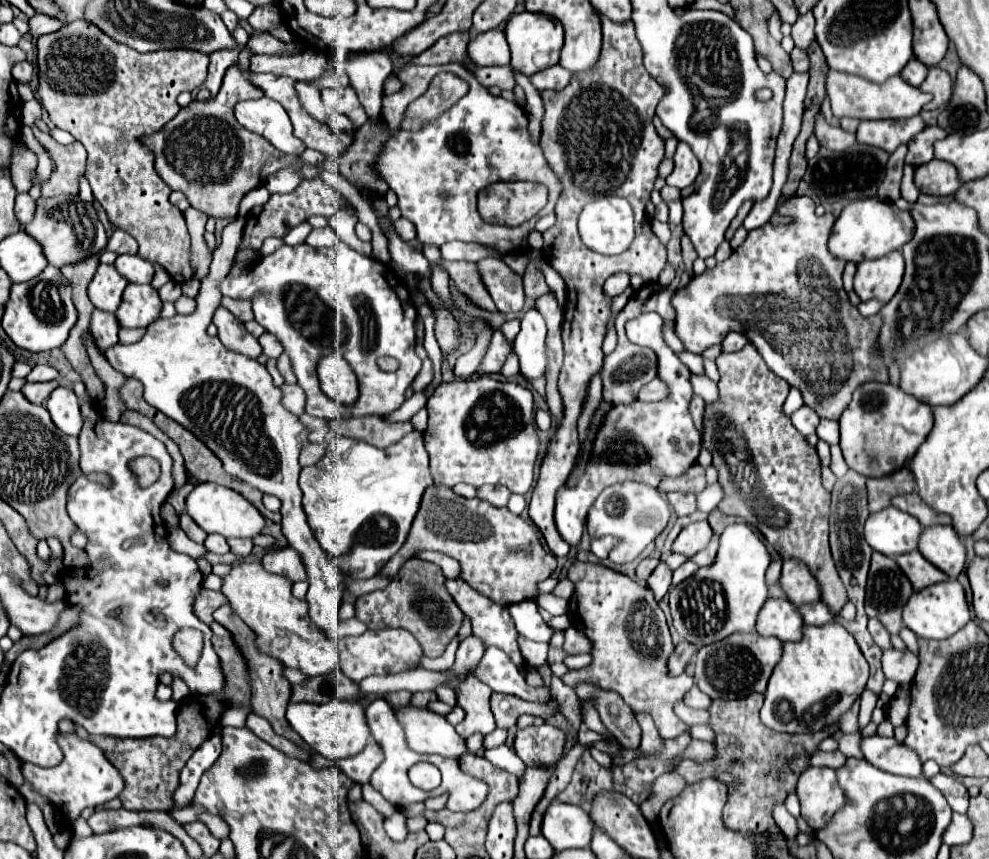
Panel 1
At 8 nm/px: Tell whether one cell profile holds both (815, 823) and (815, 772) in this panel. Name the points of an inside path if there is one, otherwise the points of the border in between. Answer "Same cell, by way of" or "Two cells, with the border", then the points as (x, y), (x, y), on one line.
Same cell, by way of (815, 798)

